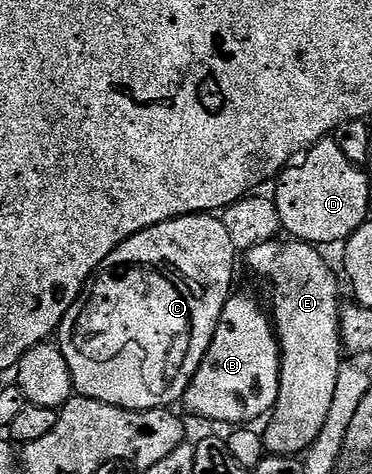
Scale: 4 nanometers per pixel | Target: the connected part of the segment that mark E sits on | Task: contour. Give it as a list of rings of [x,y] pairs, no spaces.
[[[275,240],[252,248],[245,255],[246,262],[262,278],[270,281],[274,289],[272,321],[276,327],[282,352],[282,379],[278,404],[272,411],[274,430],[265,431],[264,441],[271,454],[293,454],[302,456],[320,436],[328,412],[331,411],[332,396],[335,395],[337,377],[344,361],[342,345],[342,306],[338,302],[338,278],[319,247],[297,240]]]

